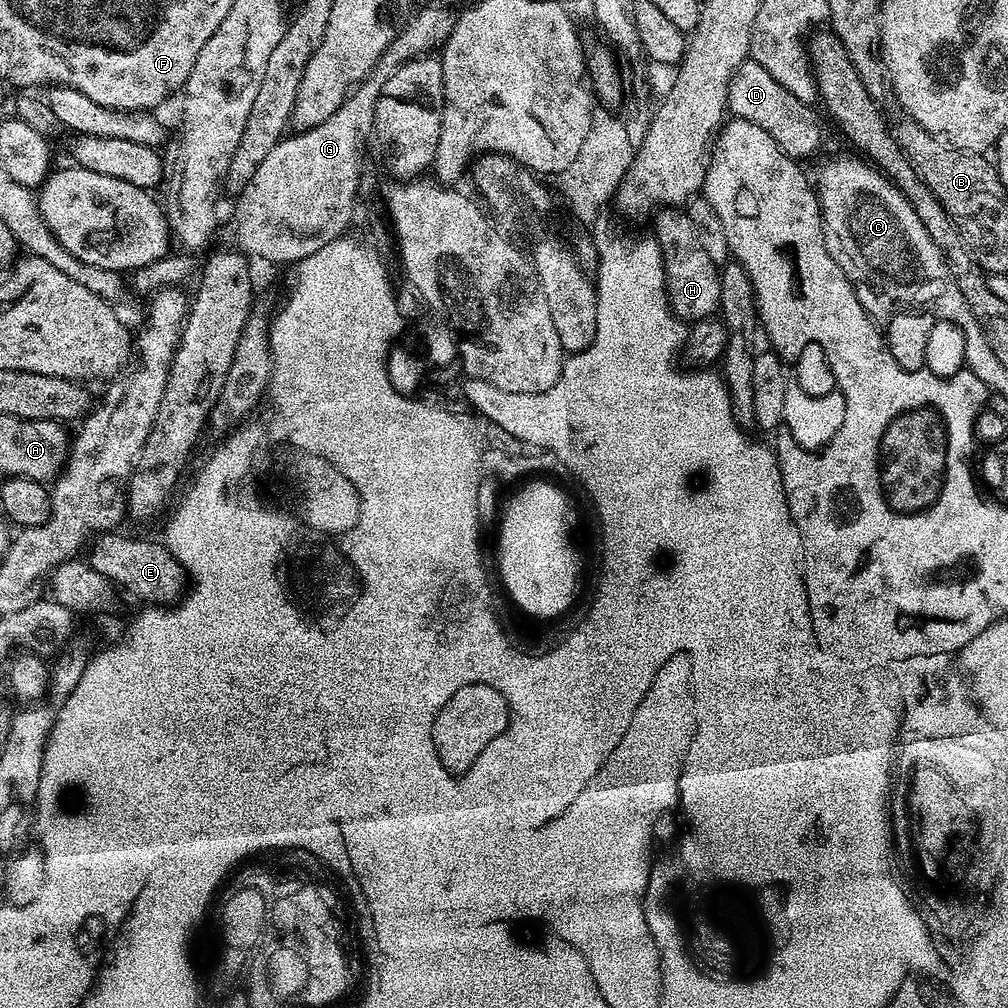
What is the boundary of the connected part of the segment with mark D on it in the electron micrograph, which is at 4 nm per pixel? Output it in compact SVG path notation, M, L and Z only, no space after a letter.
M746 59L742 66L732 75L728 87L728 112L737 120L754 122L754 126L762 126L774 142L790 157L812 156L820 148L820 139L824 132L820 129L820 120L816 117L817 109L811 104L802 102L781 86L770 70L766 70L754 59Z

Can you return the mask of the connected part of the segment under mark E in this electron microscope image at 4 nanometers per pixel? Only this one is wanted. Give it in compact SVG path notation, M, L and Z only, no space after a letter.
M116 530L99 533L91 541L90 551L86 556L87 563L91 564L94 570L98 570L98 574L111 580L113 585L120 587L121 584L130 595L144 600L140 602L145 605L175 604L186 591L184 567L168 553L163 543L156 541L155 544L152 540L127 540L118 533Z

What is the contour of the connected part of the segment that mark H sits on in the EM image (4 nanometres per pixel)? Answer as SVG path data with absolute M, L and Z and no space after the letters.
M664 206L655 213L654 239L664 259L664 285L672 311L685 322L699 322L713 315L720 306L720 274L718 265L706 254L698 239L698 230L690 222L687 211L676 206Z

